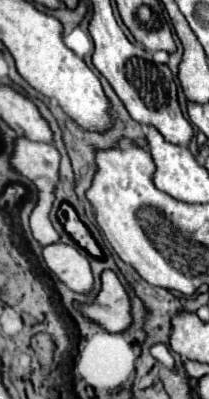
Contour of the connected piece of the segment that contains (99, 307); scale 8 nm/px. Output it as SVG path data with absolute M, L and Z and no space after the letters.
M106 270L102 274L102 292L90 306L80 306L86 318L98 322L108 332L126 332L132 326L132 302L120 278Z

